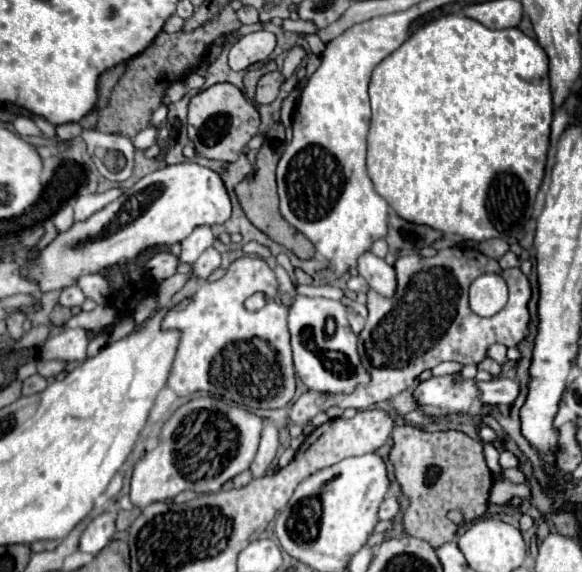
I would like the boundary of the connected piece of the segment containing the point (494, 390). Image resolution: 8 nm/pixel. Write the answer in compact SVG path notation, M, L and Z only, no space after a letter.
M492 377L490 381L476 381L482 405L510 405L518 395L518 383L506 377Z

